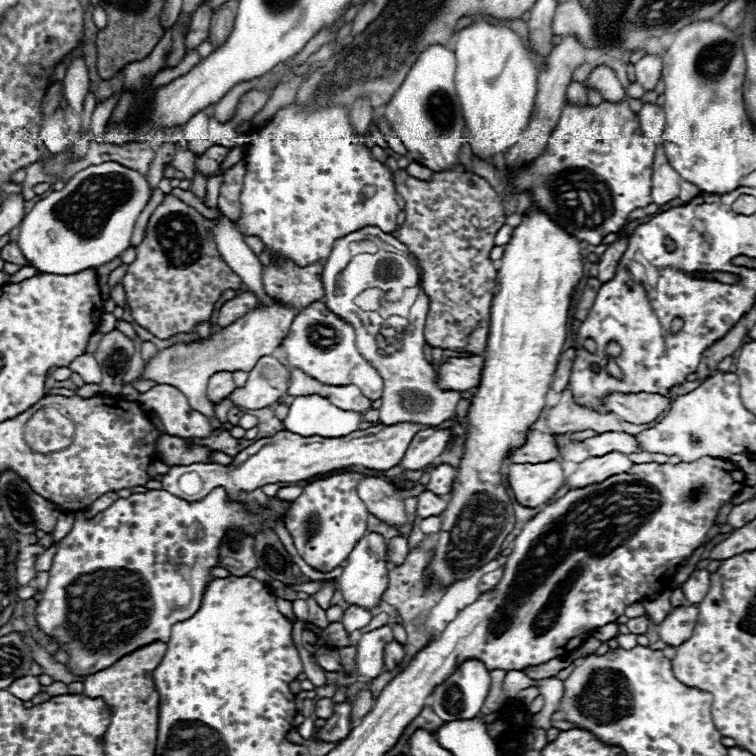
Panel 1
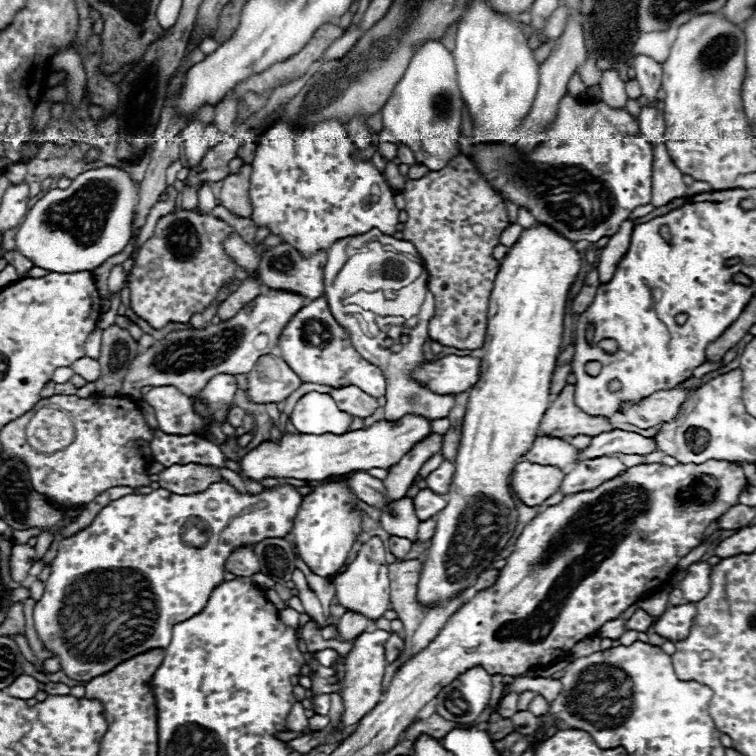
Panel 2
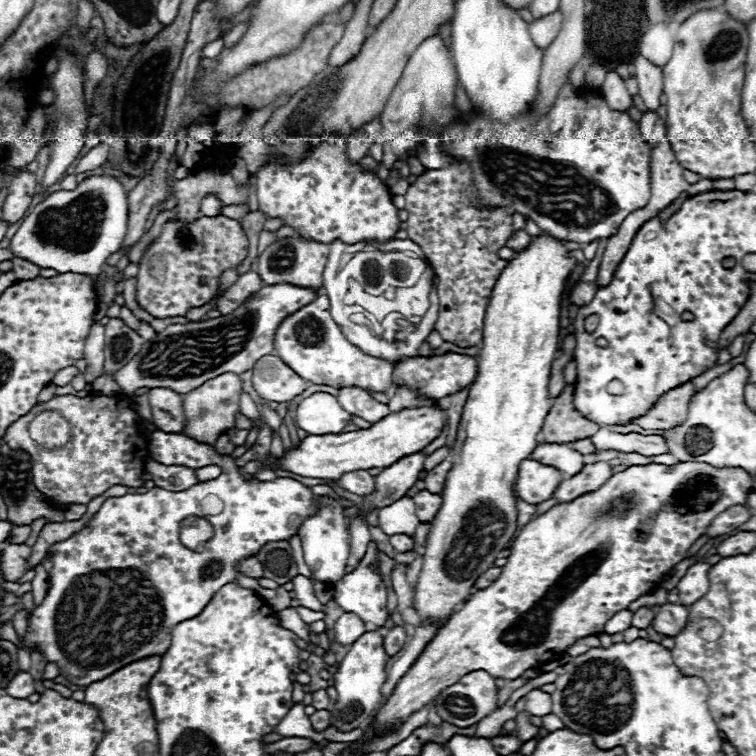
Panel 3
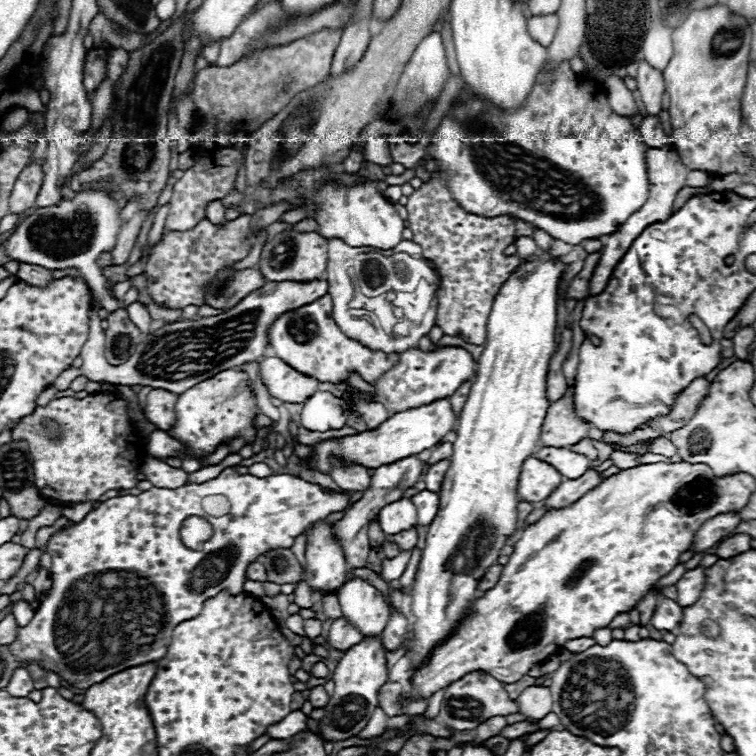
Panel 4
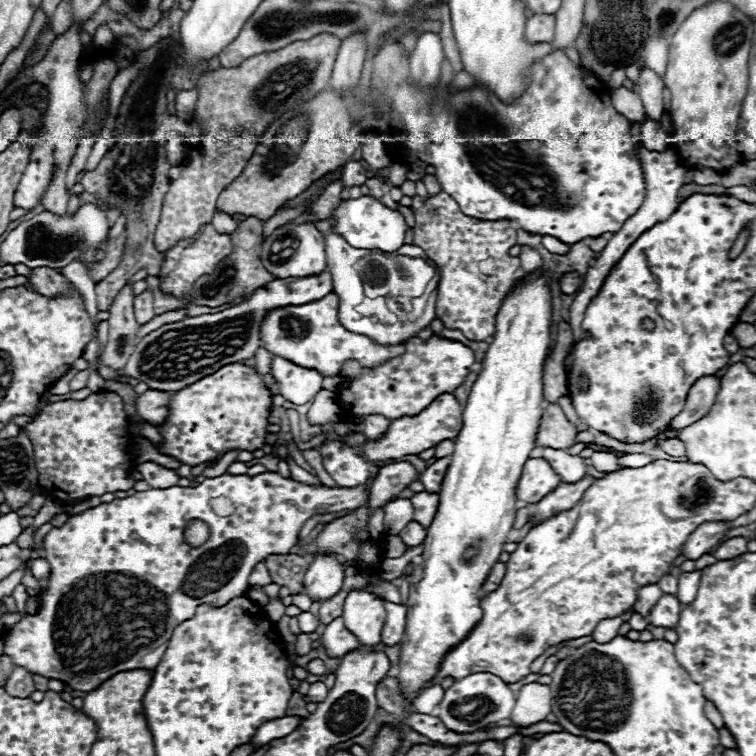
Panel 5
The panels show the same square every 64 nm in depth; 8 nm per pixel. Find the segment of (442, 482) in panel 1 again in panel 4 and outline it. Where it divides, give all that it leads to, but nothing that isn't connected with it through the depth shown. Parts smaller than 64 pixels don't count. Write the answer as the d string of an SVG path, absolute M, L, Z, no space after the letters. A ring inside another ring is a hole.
M440 460L440 462L432 464L432 466L424 472L422 480L424 480L424 484L426 484L426 490L430 490L430 492L440 492L440 486L442 486L442 480L444 480L444 474L446 474L448 466L450 466L450 460Z

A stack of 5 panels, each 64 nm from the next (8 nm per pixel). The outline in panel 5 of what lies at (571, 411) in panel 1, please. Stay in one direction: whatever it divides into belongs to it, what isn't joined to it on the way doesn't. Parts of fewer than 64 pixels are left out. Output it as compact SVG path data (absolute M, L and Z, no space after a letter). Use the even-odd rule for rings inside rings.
M548 404L542 412L542 420L536 434L536 446L562 450L574 444L574 436L578 430L566 420L562 408L558 404Z

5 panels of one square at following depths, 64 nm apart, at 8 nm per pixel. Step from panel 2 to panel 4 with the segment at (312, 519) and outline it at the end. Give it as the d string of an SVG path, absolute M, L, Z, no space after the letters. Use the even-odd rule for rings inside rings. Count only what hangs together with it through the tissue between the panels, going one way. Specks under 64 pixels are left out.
M322 520L308 530L306 544L306 576L304 580L314 592L332 594L346 580L348 564L338 542L330 536L330 526Z

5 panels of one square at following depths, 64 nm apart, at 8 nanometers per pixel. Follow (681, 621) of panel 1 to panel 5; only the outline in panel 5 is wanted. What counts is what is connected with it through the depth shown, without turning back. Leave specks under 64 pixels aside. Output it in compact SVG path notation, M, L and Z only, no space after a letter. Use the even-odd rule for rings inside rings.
M662 594L660 600L654 604L654 608L650 610L650 616L646 618L646 622L650 622L652 626L662 626L662 628L674 628L678 624L678 616L680 616L682 604L676 596L672 594Z

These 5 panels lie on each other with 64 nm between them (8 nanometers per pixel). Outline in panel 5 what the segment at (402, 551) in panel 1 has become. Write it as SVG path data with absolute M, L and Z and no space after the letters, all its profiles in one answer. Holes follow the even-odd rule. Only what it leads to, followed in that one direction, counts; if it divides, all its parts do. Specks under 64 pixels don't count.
M408 522L406 524L406 528L398 534L408 546L418 546L418 544L422 544L424 542L424 538L426 538L426 530L424 530L424 526L422 524L418 524L418 522Z

